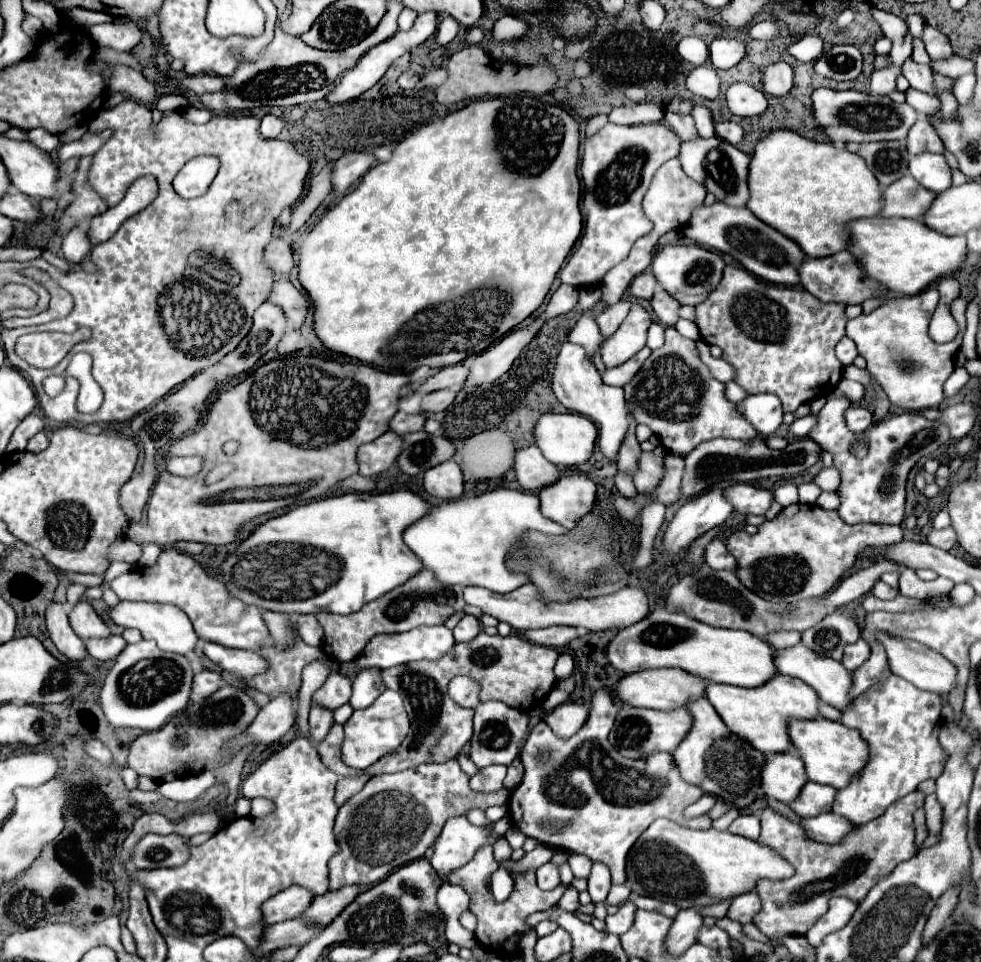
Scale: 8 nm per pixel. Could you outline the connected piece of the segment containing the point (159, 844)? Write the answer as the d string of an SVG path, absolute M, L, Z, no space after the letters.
M145 835L133 849L129 865L135 869L177 867L189 857L187 845L181 835Z

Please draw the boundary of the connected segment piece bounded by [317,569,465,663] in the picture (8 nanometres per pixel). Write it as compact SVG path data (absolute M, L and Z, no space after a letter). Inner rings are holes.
M421 569L403 585L363 605L357 613L345 617L337 617L331 613L317 613L317 621L325 629L325 655L343 663L343 661L353 661L375 635L405 633L421 625L443 625L453 613L463 611L463 607L465 599L461 585L441 585L437 579L433 579L433 573Z

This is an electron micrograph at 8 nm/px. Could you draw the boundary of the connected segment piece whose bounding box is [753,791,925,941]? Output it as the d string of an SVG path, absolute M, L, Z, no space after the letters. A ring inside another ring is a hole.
M919 791L905 795L901 801L889 805L889 809L881 817L877 817L877 821L869 821L869 825L859 827L857 833L853 833L853 837L845 841L845 845L825 845L813 841L805 837L805 831L799 825L787 821L771 809L763 809L761 835L757 841L765 847L771 847L785 861L789 861L795 869L795 875L783 881L759 879L757 893L761 897L763 909L753 921L759 931L765 933L771 941L785 935L805 935L813 927L817 917L827 911L831 897L847 897L859 903L877 877L891 873L901 861L907 861L917 855L913 813L917 807L923 805L923 799L925 795ZM825 881L831 883L829 889L811 891L815 883Z

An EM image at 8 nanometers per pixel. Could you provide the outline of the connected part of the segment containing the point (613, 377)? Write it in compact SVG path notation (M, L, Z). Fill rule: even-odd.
M643 347L641 353L637 353L635 357L631 357L629 361L625 361L623 365L617 365L617 367L611 367L611 369L605 369L601 373L601 379L605 385L625 385L625 381L631 381L633 373L637 373L637 369L641 367L641 361L645 361L645 357L649 357L651 349L649 347Z

